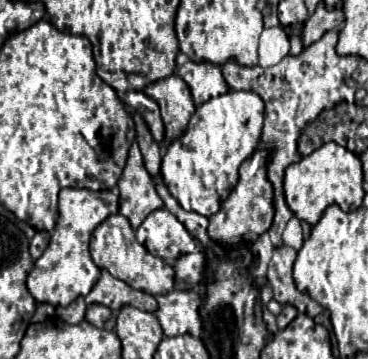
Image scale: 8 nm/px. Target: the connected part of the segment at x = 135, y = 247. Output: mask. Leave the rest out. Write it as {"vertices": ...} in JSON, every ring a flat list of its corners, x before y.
{"vertices":[[120,213,110,215,106,221,102,221,96,227,96,231,92,233,92,241,90,241,90,255,100,269,106,269,110,275,128,283,132,289,140,289,140,291,150,293,154,297,156,295,166,295,174,289,176,275,174,275,172,265,168,265,160,257,150,255,146,251,146,247,136,241,134,229,126,221,126,217,122,217]]}

